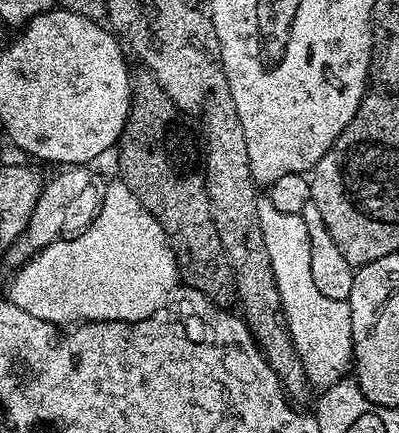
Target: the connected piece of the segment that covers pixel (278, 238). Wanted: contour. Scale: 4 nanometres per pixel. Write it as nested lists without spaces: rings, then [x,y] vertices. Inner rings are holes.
[[[300,214],[295,219],[285,219],[285,231],[269,231],[265,244],[281,294],[285,325],[289,328],[289,335],[293,338],[295,349],[303,361],[310,388],[331,387],[350,374],[353,363],[351,313],[348,302],[323,297],[316,289],[311,275],[311,241]]]

